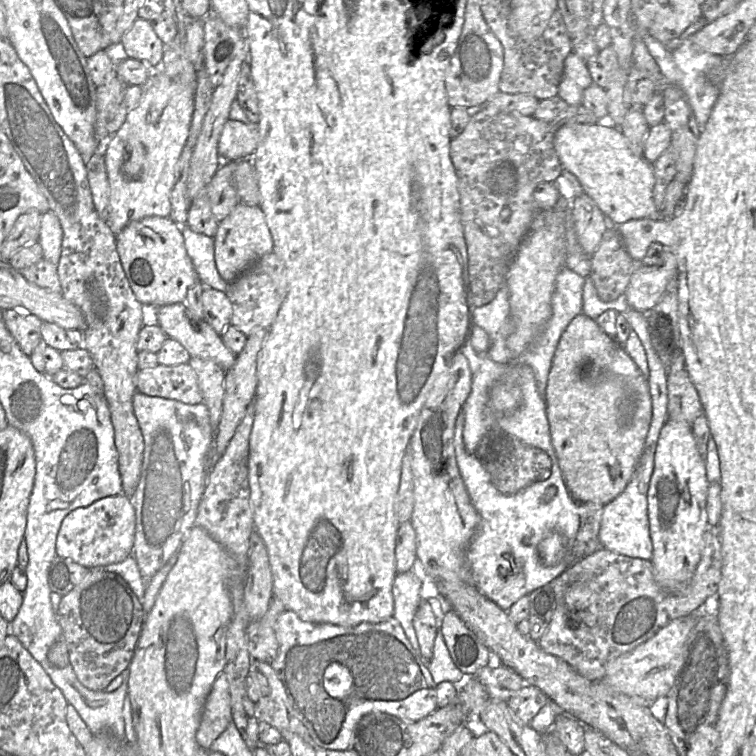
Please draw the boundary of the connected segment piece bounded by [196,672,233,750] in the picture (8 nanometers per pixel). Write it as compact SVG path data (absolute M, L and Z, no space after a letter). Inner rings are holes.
M224 672L213 682L206 698L196 741L200 748L209 750L213 742L233 722L230 686Z

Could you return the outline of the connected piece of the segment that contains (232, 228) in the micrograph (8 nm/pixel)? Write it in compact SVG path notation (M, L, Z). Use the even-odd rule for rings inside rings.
M239 203L218 224L214 236L216 268L227 283L252 268L264 255L273 252L273 242L264 214L259 206Z

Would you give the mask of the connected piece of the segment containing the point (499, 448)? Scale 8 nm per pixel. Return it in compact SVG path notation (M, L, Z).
M488 434L474 454L489 473L492 484L503 494L516 494L533 482L546 480L550 475L551 461L545 451L506 434Z

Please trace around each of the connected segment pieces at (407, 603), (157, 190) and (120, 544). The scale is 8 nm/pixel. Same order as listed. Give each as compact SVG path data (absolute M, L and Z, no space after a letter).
M412 570L396 574L392 585L393 617L399 621L412 647L418 654L420 654L420 647L413 626L413 618L422 600L421 591L422 581Z
M155 68L141 87L143 93L138 105L128 113L122 126L102 148L110 186L110 212L106 222L115 235L133 221L148 216L169 217L171 192L176 183L176 165L189 135L194 109L193 89L175 82L161 68Z
M116 494L98 499L65 516L57 534L56 555L88 569L120 563L132 555L135 525L136 513L131 497Z

